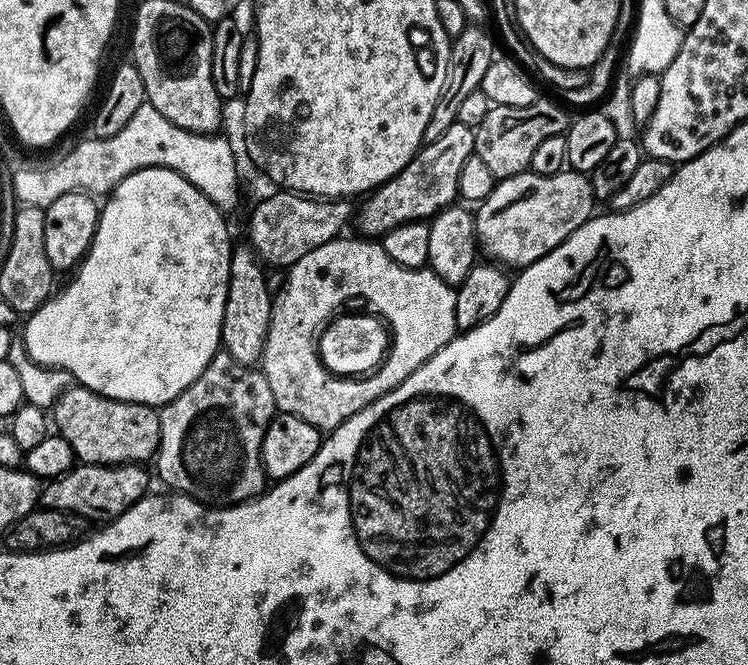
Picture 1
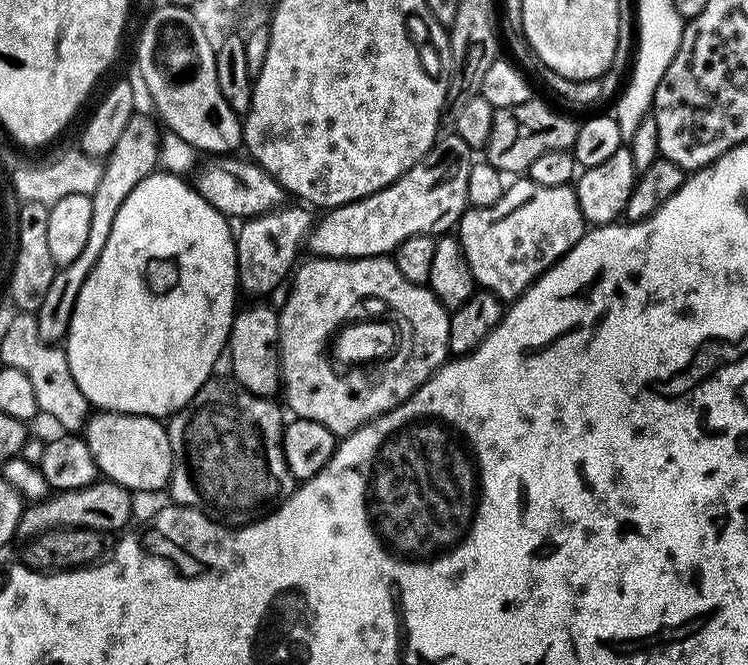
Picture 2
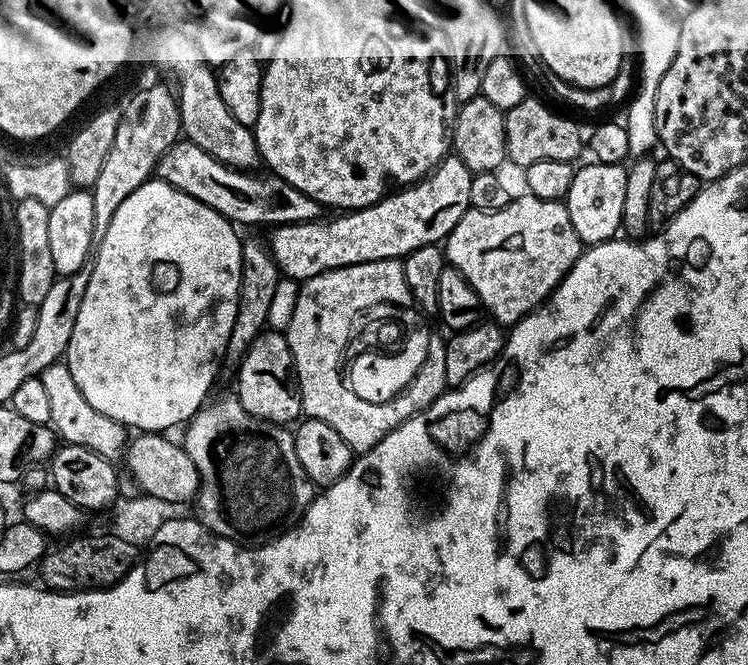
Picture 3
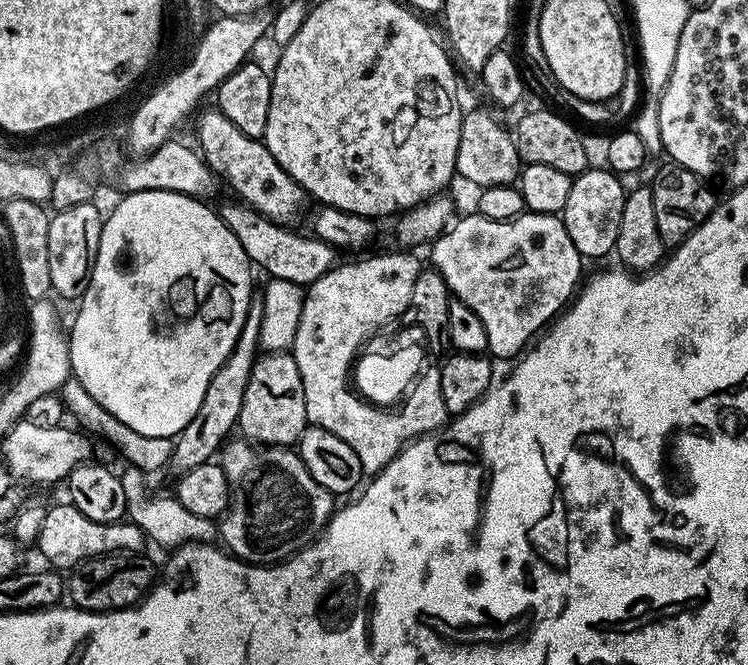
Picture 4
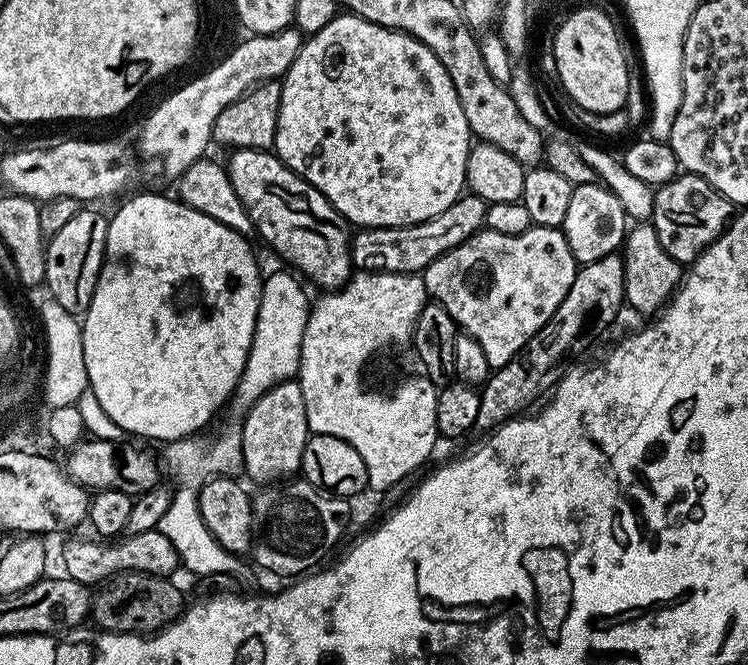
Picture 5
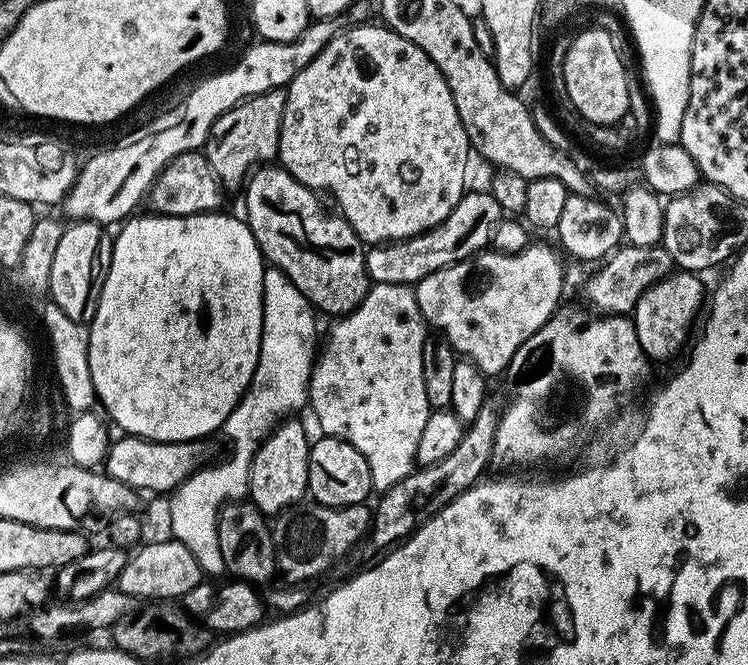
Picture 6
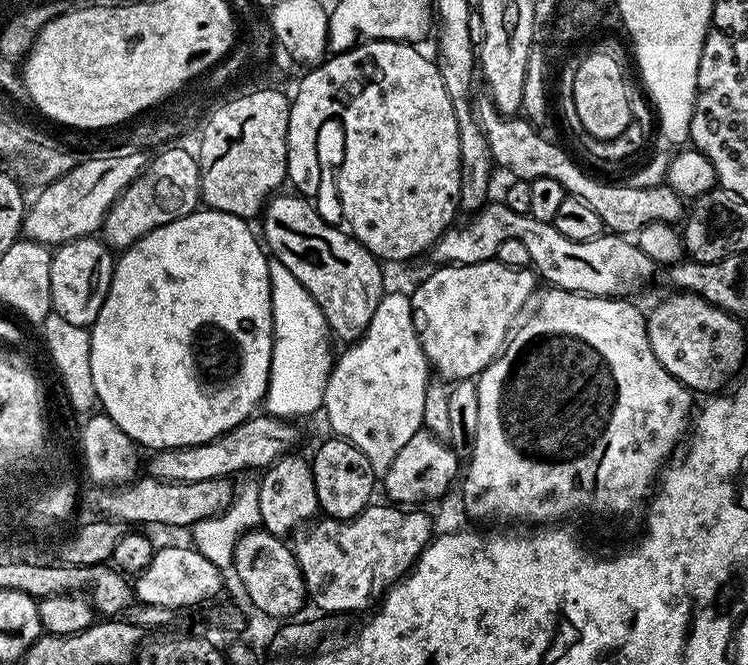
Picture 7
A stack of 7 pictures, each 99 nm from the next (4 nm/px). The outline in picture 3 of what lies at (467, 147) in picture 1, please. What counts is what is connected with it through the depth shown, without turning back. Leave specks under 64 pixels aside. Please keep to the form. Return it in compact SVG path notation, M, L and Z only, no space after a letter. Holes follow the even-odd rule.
M449 154L428 175L415 184L401 186L389 192L377 204L333 215L336 216L333 220L321 218L301 224L275 225L271 229L272 237L267 237L266 240L268 251L279 268L279 275L297 282L309 280L318 274L326 274L330 270L338 270L342 266L379 260L400 260L406 254L410 254L410 250L418 250L418 246L440 244L448 239L450 230L458 226L458 218L462 218L462 214L470 207L470 182L473 175L462 162L462 158Z

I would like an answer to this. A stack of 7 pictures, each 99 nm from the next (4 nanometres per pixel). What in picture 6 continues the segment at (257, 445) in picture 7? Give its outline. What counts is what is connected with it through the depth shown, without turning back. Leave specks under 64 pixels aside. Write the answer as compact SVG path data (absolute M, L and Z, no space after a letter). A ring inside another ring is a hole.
M127 434L113 439L108 446L108 454L104 458L103 471L110 478L118 478L118 482L126 482L126 486L136 489L137 493L165 492L171 494L197 468L205 467L213 459L212 448L207 439L179 440L166 442L165 440L147 440L141 436Z

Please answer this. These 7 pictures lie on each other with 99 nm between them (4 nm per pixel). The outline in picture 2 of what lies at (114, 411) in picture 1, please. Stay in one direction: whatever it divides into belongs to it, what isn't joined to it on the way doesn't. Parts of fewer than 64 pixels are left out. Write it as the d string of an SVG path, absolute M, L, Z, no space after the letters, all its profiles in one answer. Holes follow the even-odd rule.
M100 410L88 416L87 423L82 429L82 438L90 446L90 454L94 454L96 471L103 479L112 480L133 494L139 494L139 492L163 493L167 489L168 479L172 477L172 451L167 427L157 417Z

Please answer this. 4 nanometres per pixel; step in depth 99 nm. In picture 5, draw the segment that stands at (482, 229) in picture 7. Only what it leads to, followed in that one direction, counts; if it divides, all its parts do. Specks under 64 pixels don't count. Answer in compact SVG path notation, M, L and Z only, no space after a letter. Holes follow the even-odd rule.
M471 194L461 195L460 199L442 210L426 222L414 226L394 226L393 228L362 228L351 237L352 266L362 272L393 272L394 274L423 273L442 254L454 250L466 238L484 227L484 215L488 205L482 198Z

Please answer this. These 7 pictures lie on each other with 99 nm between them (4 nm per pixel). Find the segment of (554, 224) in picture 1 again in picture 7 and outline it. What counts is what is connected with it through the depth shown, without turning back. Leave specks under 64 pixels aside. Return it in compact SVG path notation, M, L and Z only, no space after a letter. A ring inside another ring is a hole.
M487 260L477 264L450 264L432 270L410 296L412 311L416 313L420 345L426 354L431 371L441 381L455 382L479 377L499 356L510 339L517 323L516 315L529 307L528 299L538 285L538 276L531 267L511 268L499 260Z

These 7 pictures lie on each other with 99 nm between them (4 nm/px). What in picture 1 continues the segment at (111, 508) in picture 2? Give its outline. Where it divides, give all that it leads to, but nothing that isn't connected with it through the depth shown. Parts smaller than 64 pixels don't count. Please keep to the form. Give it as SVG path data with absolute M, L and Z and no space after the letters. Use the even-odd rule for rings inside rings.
M81 464L55 480L49 480L40 489L41 508L73 512L85 522L117 520L130 506L149 495L148 472L144 464Z

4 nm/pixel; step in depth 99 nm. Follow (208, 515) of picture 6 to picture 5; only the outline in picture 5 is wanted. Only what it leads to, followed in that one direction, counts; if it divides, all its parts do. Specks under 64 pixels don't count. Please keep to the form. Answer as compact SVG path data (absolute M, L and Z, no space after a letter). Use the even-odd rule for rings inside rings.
M291 271L288 272L272 272L263 277L250 354L230 401L230 409L236 418L244 417L252 409L252 403L262 398L266 390L281 384L283 380L293 379L300 371L302 334L306 330L310 299L304 293L305 285ZM239 419L232 420L220 433L216 440L208 441L204 434L197 438L185 438L183 440L171 440L163 448L164 460L172 467L176 475L176 484L172 493L172 505L162 515L158 530L170 538L174 550L178 554L182 568L193 572L196 576L227 576L235 578L243 570L244 564L235 552L227 552L217 540L214 534L202 522L202 514L198 510L198 498L200 487L215 476L230 476L233 478L241 475L244 459L242 458L242 438L240 437Z

